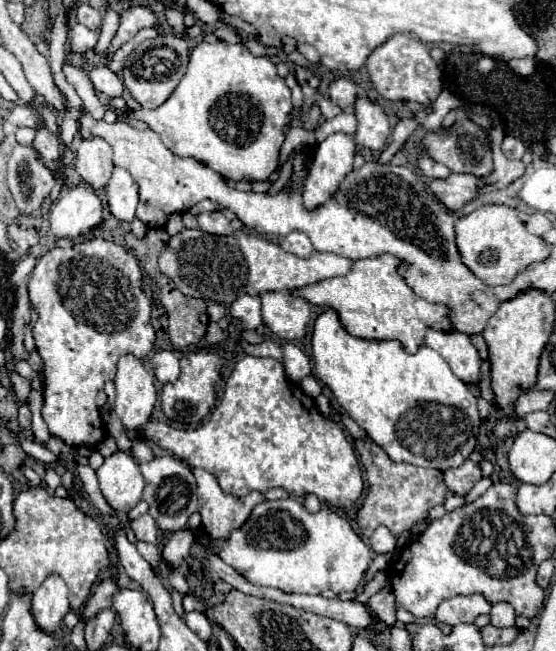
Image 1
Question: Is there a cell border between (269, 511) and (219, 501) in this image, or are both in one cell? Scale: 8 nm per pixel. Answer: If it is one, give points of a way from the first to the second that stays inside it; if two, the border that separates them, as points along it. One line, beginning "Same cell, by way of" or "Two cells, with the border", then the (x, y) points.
Two cells, with the border (225, 540), (229, 538), (231, 532), (242, 528), (243, 524), (249, 519), (249, 516), (251, 516), (255, 506), (258, 506), (266, 499)

